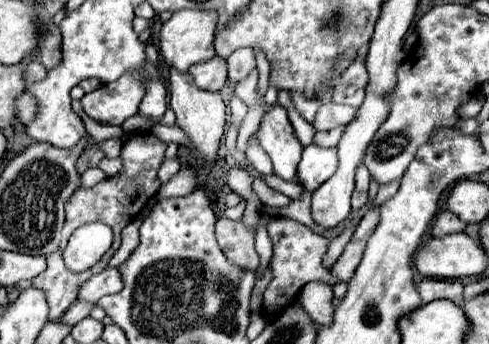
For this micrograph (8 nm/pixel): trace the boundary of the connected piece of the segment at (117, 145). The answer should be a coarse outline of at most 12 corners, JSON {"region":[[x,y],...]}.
{"region":[[107,139],[93,143],[101,147],[107,157],[117,157],[121,153],[119,139]]}

